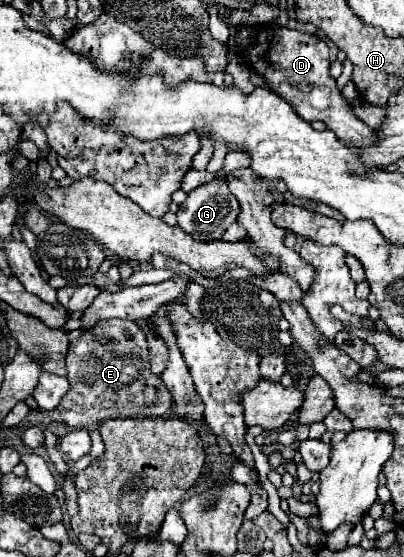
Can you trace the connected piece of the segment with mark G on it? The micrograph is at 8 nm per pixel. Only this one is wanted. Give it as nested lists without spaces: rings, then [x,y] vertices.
[[[214,179],[188,193],[188,199],[178,209],[178,227],[198,241],[216,241],[236,221],[238,213],[238,199],[230,193],[226,179]]]

